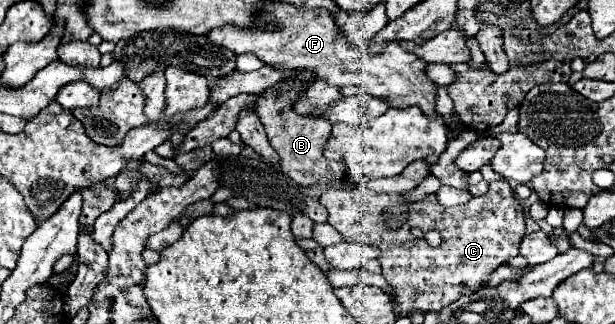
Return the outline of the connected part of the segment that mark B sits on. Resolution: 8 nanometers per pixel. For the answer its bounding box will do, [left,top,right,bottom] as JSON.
[255,70,347,186]

